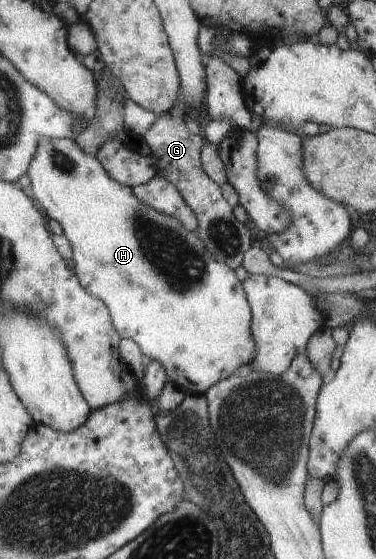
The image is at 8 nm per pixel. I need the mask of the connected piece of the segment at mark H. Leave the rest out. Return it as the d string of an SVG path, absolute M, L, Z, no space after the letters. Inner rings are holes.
M43 137L38 140L36 153L31 159L28 177L30 186L28 191L31 197L37 202L45 216L55 219L62 226L65 238L69 240L72 248L72 259L74 273L81 283L81 286L95 298L105 303L109 309L112 325L122 339L131 339L139 345L140 351L147 360L157 361L164 366L168 380L177 388L183 389L186 394L204 395L216 382L229 378L235 374L241 366L251 364L256 355L256 342L251 334L252 312L248 303L242 282L237 279L235 271L226 264L218 263L205 249L203 241L198 237L197 232L185 229L176 219L166 217L160 212L149 208L146 204L139 202L133 194L132 188L119 184L113 180L104 166L97 160L95 155L91 156L82 152L80 146L71 139L50 139Z

